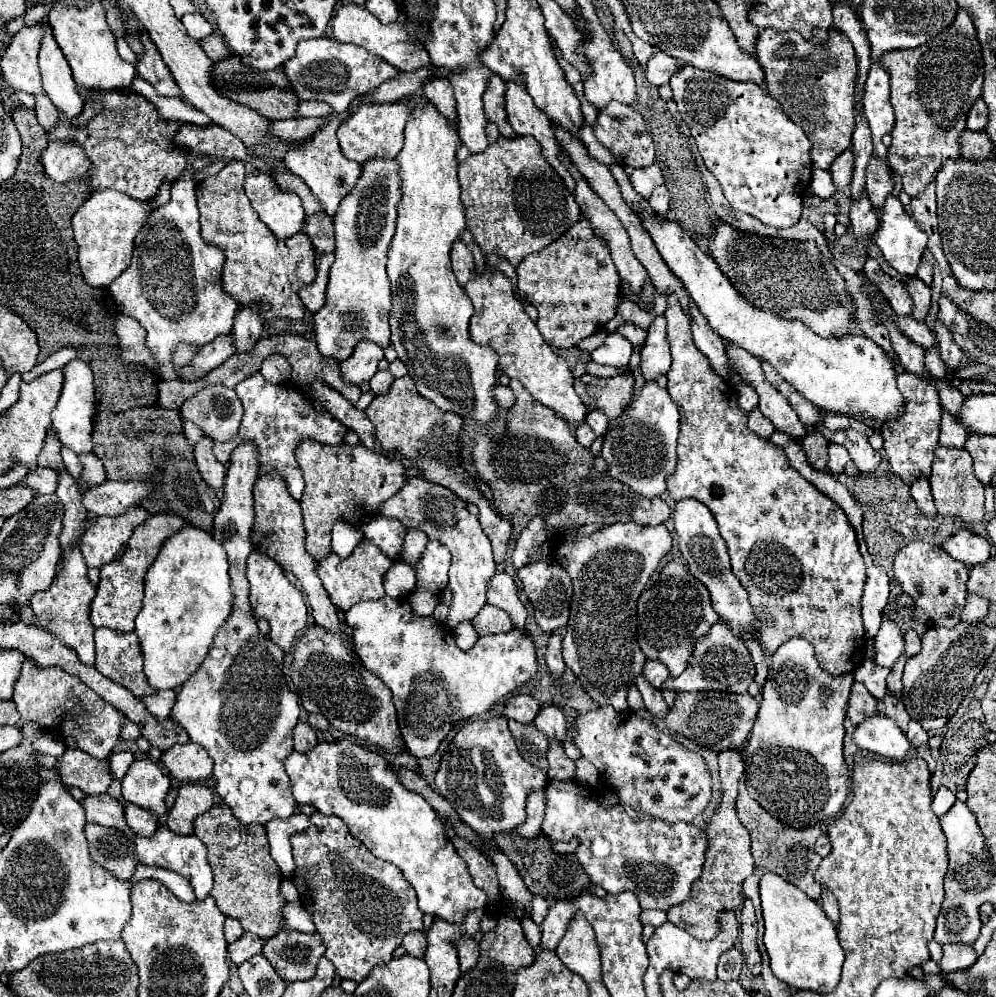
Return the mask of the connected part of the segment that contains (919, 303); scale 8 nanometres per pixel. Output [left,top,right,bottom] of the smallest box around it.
[906,278,930,322]

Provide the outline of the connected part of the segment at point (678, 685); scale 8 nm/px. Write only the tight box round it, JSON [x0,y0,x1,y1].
[662,622,754,692]

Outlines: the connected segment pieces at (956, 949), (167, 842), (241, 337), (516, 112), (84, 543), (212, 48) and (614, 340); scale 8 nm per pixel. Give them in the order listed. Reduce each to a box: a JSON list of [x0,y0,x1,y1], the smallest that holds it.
[[938,944,978,972],[134,826,212,900],[232,308,264,354],[506,82,576,192],[80,508,150,568],[200,34,232,62],[594,334,632,372]]

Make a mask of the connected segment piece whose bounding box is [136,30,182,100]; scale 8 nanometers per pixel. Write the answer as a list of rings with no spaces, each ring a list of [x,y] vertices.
[[[140,30],[142,34],[142,42],[146,46],[146,52],[138,58],[138,64],[136,64],[136,70],[138,70],[138,76],[144,78],[148,84],[152,84],[156,88],[156,92],[160,96],[172,96],[172,98],[180,98],[180,88],[176,86],[174,78],[172,78],[172,72],[168,70],[168,66],[164,64],[160,52],[156,50],[154,42],[148,38],[148,34],[144,30]]]

